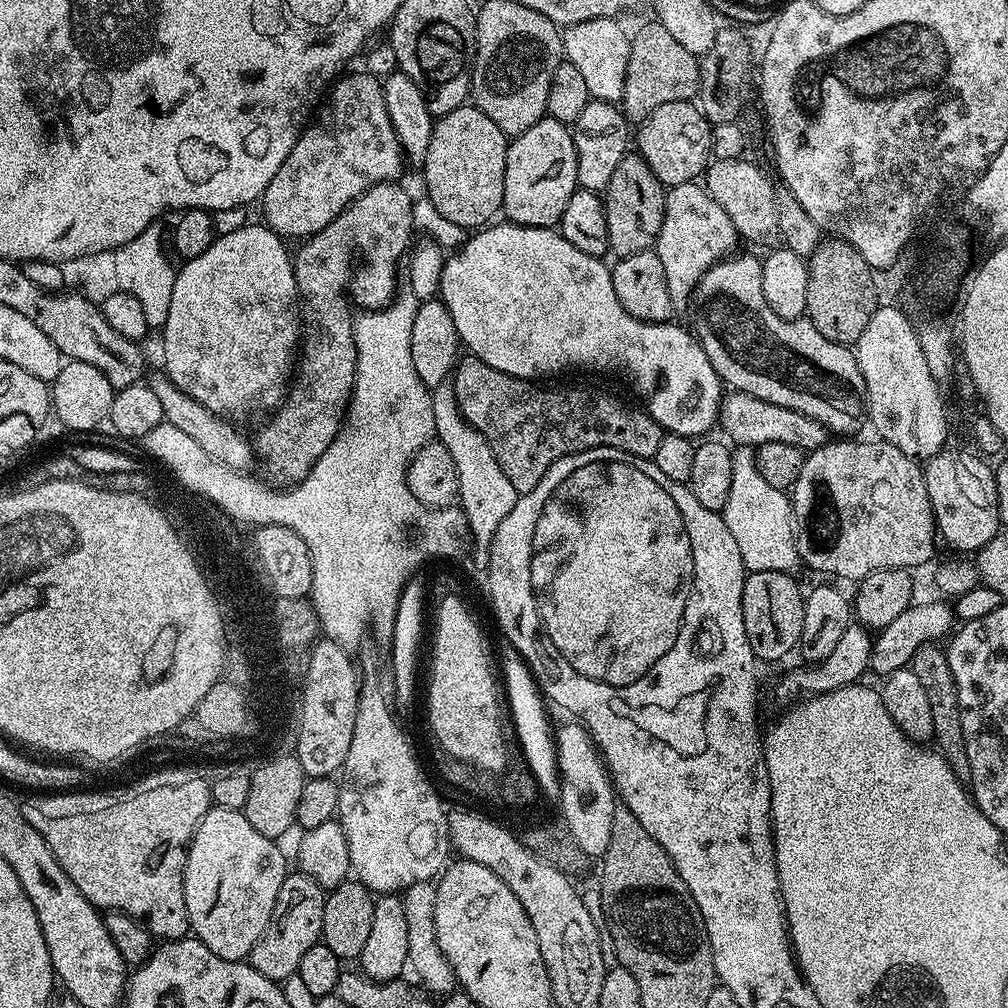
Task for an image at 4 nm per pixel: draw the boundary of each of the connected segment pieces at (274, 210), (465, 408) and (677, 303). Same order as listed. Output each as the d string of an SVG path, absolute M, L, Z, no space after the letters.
M359 71L353 76L341 75L331 85L313 124L301 131L294 150L266 186L262 220L281 238L307 238L321 232L370 186L395 181L406 168L390 114L386 114L383 83L367 71Z
M468 354L457 363L450 379L454 386L458 410L466 422L476 431L480 431L491 450L497 456L498 465L510 478L514 490L523 494L534 490L538 482L562 458L575 452L585 452L591 448L613 448L634 454L643 460L653 459L658 454L658 446L662 446L662 438L666 435L663 428L643 407L624 408L623 404L612 396L604 394L580 394L568 390L552 390L538 388L537 383L510 376L502 370L494 370L486 366L477 356Z
M703 183L673 184L667 189L664 198L662 230L656 239L654 250L662 262L666 274L666 286L670 290L670 302L677 313L684 312L694 300L694 293L702 274L710 270L718 261L737 251L738 237L734 222L710 198Z

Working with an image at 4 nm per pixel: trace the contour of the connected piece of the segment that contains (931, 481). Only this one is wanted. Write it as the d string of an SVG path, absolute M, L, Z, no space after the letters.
M945 447L944 451L931 456L923 465L926 494L930 494L930 506L932 516L936 519L939 539L943 543L945 540L953 548L953 553L975 554L986 546L986 542L995 538L1002 528L995 471L989 461L975 451L963 452L960 448L952 447Z

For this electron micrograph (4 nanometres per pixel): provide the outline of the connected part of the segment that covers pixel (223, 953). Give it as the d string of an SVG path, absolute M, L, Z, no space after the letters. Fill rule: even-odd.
M215 806L200 819L192 842L188 845L188 857L184 867L184 893L186 914L191 935L204 943L211 952L223 960L247 961L258 938L268 929L270 914L274 914L274 902L278 890L282 890L284 877L290 865L284 861L284 852L277 841L266 838L246 822L243 811L235 812Z

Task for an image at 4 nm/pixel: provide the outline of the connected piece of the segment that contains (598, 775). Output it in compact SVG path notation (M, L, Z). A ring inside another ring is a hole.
M571 722L554 732L556 762L559 768L560 812L562 823L568 833L578 842L585 857L603 857L610 846L611 827L614 821L614 806L618 801L612 777L605 765L603 755L594 743L594 737L583 724Z

